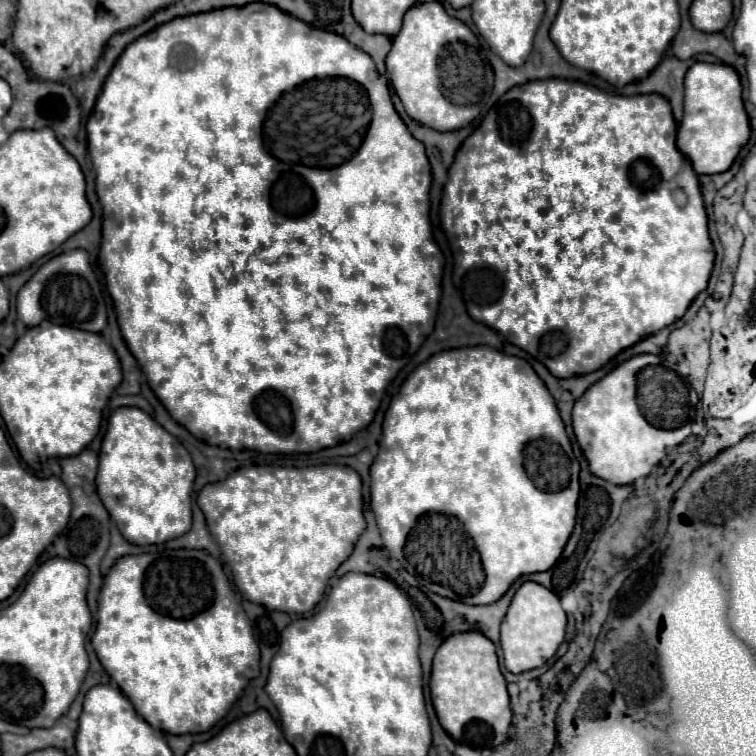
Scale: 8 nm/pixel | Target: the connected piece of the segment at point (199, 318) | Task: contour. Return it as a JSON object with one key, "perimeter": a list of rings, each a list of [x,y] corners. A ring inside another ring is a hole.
{"perimeter":[[[261,2],[245,8],[221,8],[175,18],[151,34],[137,38],[123,50],[97,98],[87,122],[87,136],[89,156],[97,174],[97,196],[105,214],[99,260],[107,278],[107,290],[115,302],[115,312],[119,310],[117,322],[121,334],[149,378],[149,384],[155,384],[151,390],[165,404],[167,412],[193,436],[197,434],[195,438],[207,444],[229,450],[249,448],[263,454],[319,452],[351,440],[355,432],[369,426],[387,384],[425,342],[421,336],[433,328],[444,263],[443,254],[437,244],[433,244],[433,234],[429,232],[431,168],[425,146],[411,136],[399,118],[391,102],[387,80],[379,76],[371,56],[349,44],[343,36],[313,28],[281,12],[277,6]]]}

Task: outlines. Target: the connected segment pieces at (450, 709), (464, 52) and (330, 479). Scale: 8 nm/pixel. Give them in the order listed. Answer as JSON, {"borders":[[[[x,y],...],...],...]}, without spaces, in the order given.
{"borders":[[[[481,632],[453,634],[437,648],[429,688],[437,718],[457,744],[485,750],[507,742],[511,728],[507,682],[499,670],[495,644]]],[[[439,2],[415,4],[409,8],[403,28],[393,38],[387,56],[387,74],[405,112],[419,124],[439,132],[459,130],[471,124],[493,90],[493,70],[489,66],[487,74],[479,50],[481,44],[477,36],[461,20],[449,16]]],[[[251,466],[251,468],[239,468],[235,470],[231,476],[227,476],[221,482],[215,484],[207,484],[197,498],[197,504],[201,506],[205,518],[207,518],[207,526],[211,536],[215,538],[215,542],[219,544],[221,552],[223,552],[223,560],[225,564],[231,568],[233,580],[237,576],[237,588],[239,592],[255,602],[265,606],[267,610],[279,610],[279,612],[295,612],[295,614],[303,614],[303,612],[311,612],[317,602],[323,598],[325,586],[329,582],[329,578],[335,574],[335,570],[351,556],[353,546],[357,542],[357,538],[363,534],[365,530],[365,518],[363,518],[363,496],[361,496],[361,476],[351,470],[351,468],[343,468],[343,466],[317,466],[317,468],[305,468],[305,470],[297,470],[297,468],[281,468],[281,466]]]]}

